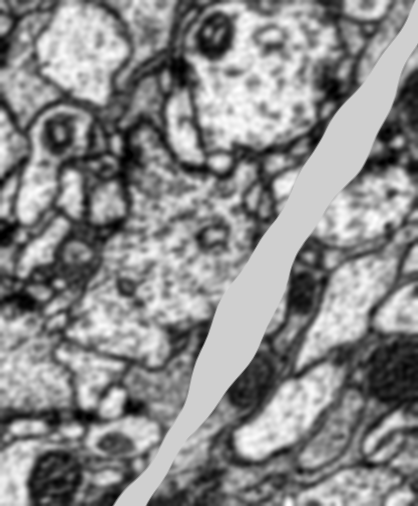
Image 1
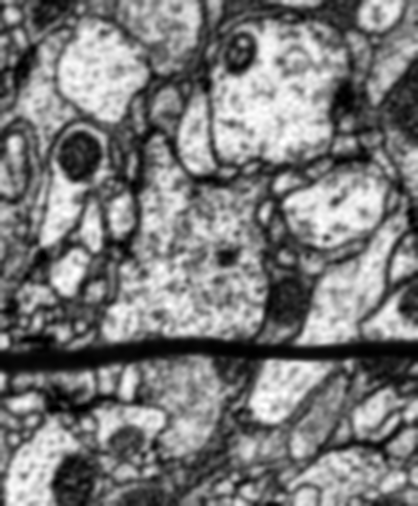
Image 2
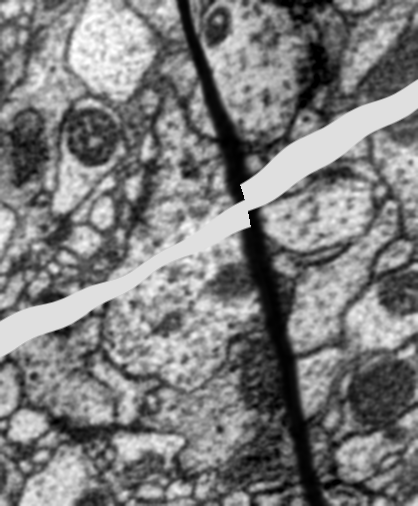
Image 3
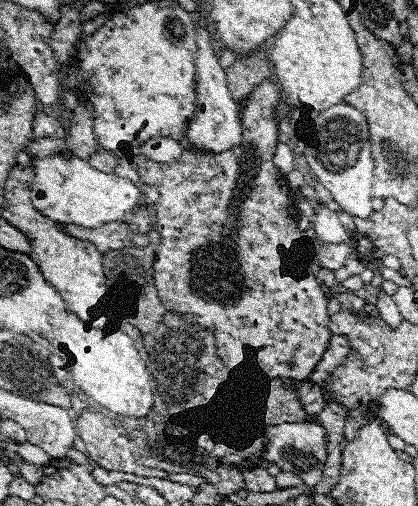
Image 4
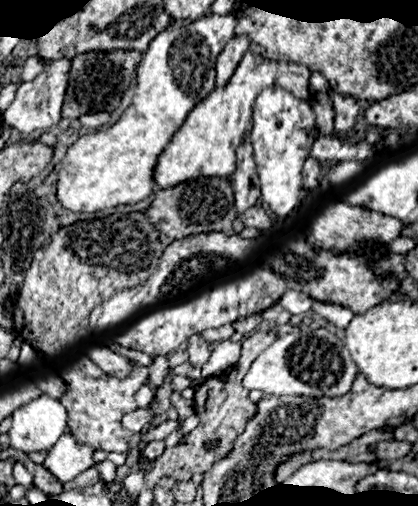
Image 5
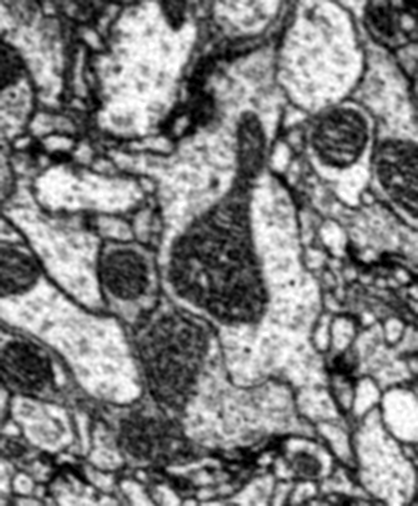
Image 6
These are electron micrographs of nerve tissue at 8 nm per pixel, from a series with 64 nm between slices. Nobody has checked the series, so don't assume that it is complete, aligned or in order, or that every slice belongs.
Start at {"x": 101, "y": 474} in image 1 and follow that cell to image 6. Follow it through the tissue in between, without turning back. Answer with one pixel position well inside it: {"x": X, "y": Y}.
{"x": 283, "y": 473}

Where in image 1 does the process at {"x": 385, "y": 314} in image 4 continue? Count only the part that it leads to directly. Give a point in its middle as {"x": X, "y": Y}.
{"x": 41, "y": 251}

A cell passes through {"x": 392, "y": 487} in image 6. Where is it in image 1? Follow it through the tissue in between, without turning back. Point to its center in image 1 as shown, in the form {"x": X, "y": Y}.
{"x": 30, "y": 483}

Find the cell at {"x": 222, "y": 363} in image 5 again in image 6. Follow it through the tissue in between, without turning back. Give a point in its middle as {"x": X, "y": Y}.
{"x": 333, "y": 237}

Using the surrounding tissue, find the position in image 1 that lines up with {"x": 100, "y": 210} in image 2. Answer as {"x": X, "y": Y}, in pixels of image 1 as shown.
{"x": 81, "y": 188}

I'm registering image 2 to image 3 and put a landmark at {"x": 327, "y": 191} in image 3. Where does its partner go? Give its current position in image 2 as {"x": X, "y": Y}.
{"x": 346, "y": 179}

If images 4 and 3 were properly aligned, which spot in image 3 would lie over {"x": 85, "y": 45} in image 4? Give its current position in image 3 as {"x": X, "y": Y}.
{"x": 305, "y": 34}

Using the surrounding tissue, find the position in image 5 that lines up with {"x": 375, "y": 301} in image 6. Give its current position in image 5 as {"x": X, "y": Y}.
{"x": 157, "y": 404}

